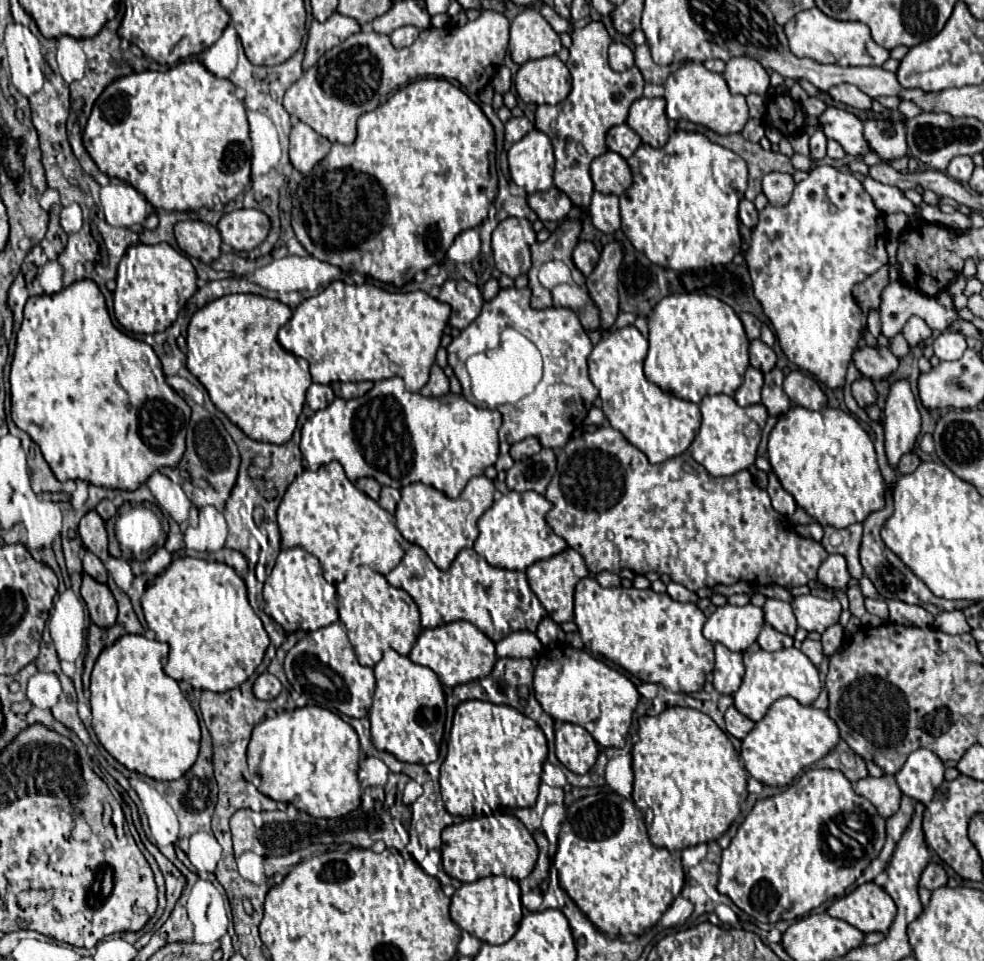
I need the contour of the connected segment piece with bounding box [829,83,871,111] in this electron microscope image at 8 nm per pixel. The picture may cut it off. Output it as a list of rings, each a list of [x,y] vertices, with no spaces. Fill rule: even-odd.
[[[843,83],[839,87],[831,87],[829,95],[839,101],[839,103],[845,103],[849,107],[855,107],[855,109],[871,109],[871,99],[859,91],[855,85],[849,85],[849,83]]]

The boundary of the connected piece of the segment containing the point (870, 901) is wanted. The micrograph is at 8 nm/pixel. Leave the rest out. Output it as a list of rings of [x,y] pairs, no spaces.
[[[863,883],[845,897],[833,901],[827,913],[847,921],[861,933],[887,933],[895,919],[897,907],[881,887],[875,883]]]

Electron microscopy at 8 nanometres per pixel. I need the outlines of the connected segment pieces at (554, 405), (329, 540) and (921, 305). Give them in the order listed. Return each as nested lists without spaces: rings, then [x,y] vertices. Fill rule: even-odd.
[[[501,289],[491,301],[483,305],[481,315],[449,343],[447,357],[455,375],[461,377],[467,375],[463,359],[467,359],[467,355],[497,349],[501,343],[501,333],[505,329],[515,329],[521,335],[527,335],[527,339],[531,339],[541,351],[541,363],[545,367],[545,373],[541,375],[539,387],[535,387],[535,391],[527,399],[521,399],[515,405],[499,407],[499,413],[503,415],[499,439],[507,443],[517,443],[525,437],[535,435],[543,447],[551,447],[557,451],[567,443],[569,435],[573,433],[575,417],[585,417],[599,393],[587,375],[587,357],[593,345],[571,309],[531,309],[529,299],[529,289]]]
[[[329,463],[317,471],[303,471],[287,489],[279,509],[277,523],[281,543],[303,547],[321,561],[323,576],[329,583],[339,583],[349,571],[369,565],[381,575],[395,569],[403,557],[399,531],[391,515],[373,499],[367,499],[347,477],[339,463]]]
[[[899,281],[891,283],[887,291],[883,291],[883,311],[881,311],[881,323],[883,323],[883,335],[893,339],[897,335],[905,321],[917,315],[925,319],[929,327],[951,327],[953,321],[961,319],[955,309],[947,309],[939,305],[935,299],[925,297],[919,291],[911,291],[909,287],[903,287]]]

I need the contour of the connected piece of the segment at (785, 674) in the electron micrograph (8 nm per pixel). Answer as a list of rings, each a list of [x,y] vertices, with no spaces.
[[[797,647],[781,649],[775,653],[769,653],[763,649],[745,651],[743,661],[745,661],[747,673],[743,677],[739,691],[733,695],[733,699],[735,699],[735,707],[751,721],[763,719],[769,705],[779,697],[795,697],[801,705],[811,705],[821,693],[821,679],[819,679],[817,667]]]

